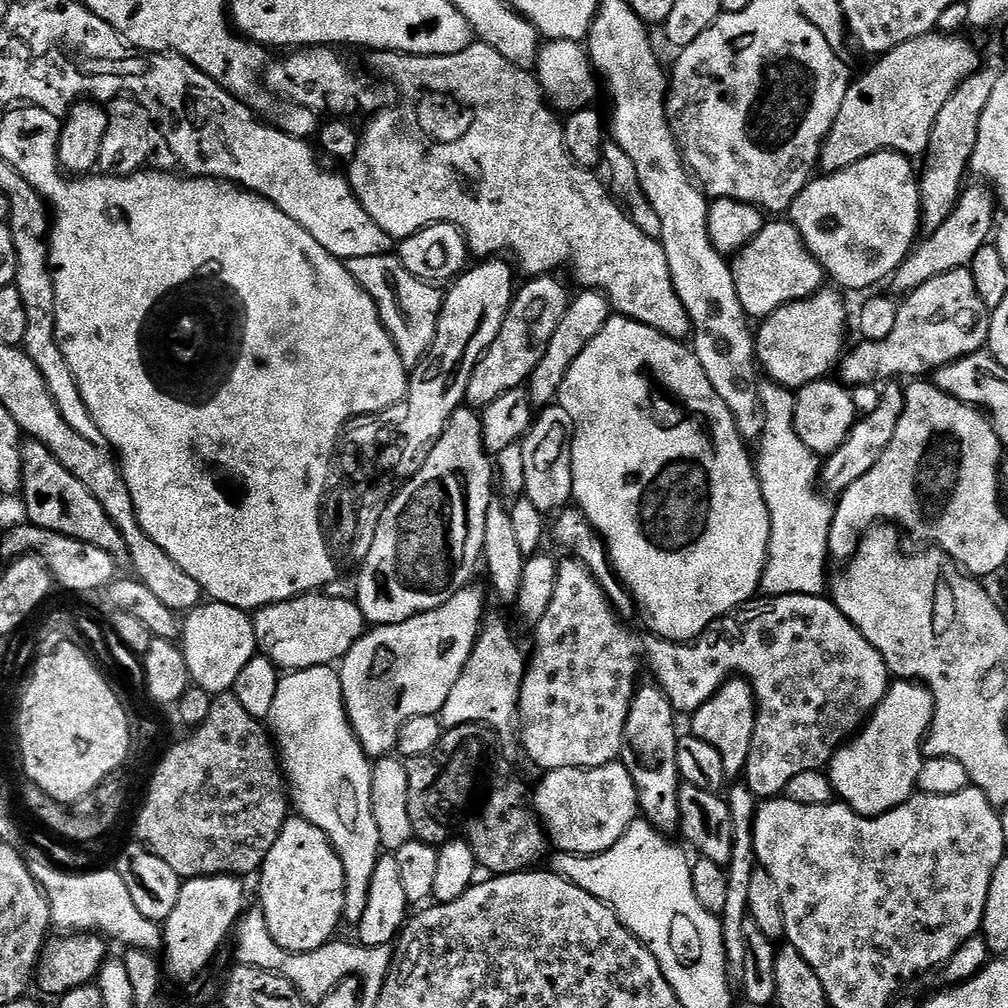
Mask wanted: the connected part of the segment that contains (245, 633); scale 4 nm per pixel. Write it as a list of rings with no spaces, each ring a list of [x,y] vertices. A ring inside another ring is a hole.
[[[202,602],[187,613],[182,620],[182,647],[191,683],[213,698],[223,692],[232,692],[238,682],[238,674],[258,654],[256,626],[253,617],[245,609],[229,604]]]

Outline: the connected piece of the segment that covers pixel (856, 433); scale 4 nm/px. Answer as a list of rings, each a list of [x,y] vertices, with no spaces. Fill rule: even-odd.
[[[888,382],[883,385],[876,411],[861,415],[848,431],[844,444],[838,446],[838,450],[834,450],[823,461],[818,480],[822,488],[824,483],[825,493],[839,494],[854,486],[854,482],[858,482],[858,478],[862,478],[862,474],[866,474],[866,470],[870,470],[870,466],[878,462],[886,446],[890,446],[890,438],[894,438],[894,426],[898,426],[900,409],[904,402],[904,388],[896,384],[899,383]]]

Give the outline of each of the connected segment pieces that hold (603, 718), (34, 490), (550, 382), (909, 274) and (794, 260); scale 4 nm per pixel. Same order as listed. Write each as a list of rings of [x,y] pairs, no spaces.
[[[564,558],[558,564],[558,586],[554,586],[554,598],[550,602],[550,607],[546,609],[546,614],[542,614],[542,622],[534,626],[536,632],[536,649],[527,661],[524,670],[524,681],[520,691],[520,705],[518,707],[518,725],[520,724],[520,744],[524,747],[524,752],[540,767],[540,770],[551,770],[553,768],[601,768],[613,763],[619,757],[622,738],[624,737],[624,727],[626,726],[626,714],[630,708],[632,695],[636,693],[638,679],[636,675],[640,672],[640,640],[636,636],[631,636],[626,629],[620,625],[621,617],[618,615],[612,603],[608,600],[608,595],[604,589],[583,564],[571,559]]]
[[[27,439],[21,445],[23,460],[23,486],[20,491],[22,506],[27,510],[28,522],[36,528],[50,530],[60,536],[98,546],[106,550],[119,565],[130,562],[125,539],[106,514],[100,502],[90,494],[86,486],[70,474],[46,447],[36,440]]]
[[[580,290],[569,299],[566,314],[562,314],[562,322],[558,322],[558,330],[554,330],[554,338],[546,346],[546,354],[542,354],[542,362],[533,370],[526,385],[529,400],[536,406],[548,406],[559,397],[560,387],[568,367],[580,351],[602,330],[602,326],[610,319],[610,305],[607,296],[599,290]]]
[[[980,182],[972,183],[976,184],[970,185],[969,188],[967,185],[961,191],[954,210],[950,210],[946,222],[942,222],[938,230],[925,235],[909,252],[908,257],[896,267],[896,271],[890,277],[893,293],[907,294],[918,286],[930,282],[930,278],[938,278],[938,274],[968,268],[974,254],[978,254],[978,250],[982,250],[982,246],[989,243],[998,219],[998,201],[991,187]]]
[[[784,218],[765,223],[764,228],[751,242],[735,253],[731,261],[738,302],[750,318],[763,318],[777,312],[782,306],[805,300],[821,291],[826,273],[805,246],[800,232]]]

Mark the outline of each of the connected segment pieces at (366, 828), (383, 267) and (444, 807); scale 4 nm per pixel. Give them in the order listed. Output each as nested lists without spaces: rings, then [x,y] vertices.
[[[314,666],[301,672],[281,675],[278,691],[274,694],[274,706],[270,706],[266,724],[274,737],[274,747],[286,777],[290,804],[295,815],[318,826],[318,830],[322,830],[322,834],[326,834],[334,846],[338,858],[342,858],[342,870],[346,874],[343,923],[358,926],[362,922],[362,914],[366,914],[366,902],[370,902],[370,882],[374,878],[382,849],[378,838],[378,822],[374,822],[372,809],[373,761],[362,750],[360,740],[348,720],[339,671],[332,666]]]
[[[394,254],[352,258],[345,261],[348,273],[371,296],[379,311],[380,320],[391,334],[402,364],[409,372],[420,364],[421,358],[433,344],[437,332],[437,320],[443,304],[443,291],[437,285],[418,279],[402,266]]]
[[[463,724],[461,727],[447,729],[440,737],[440,744],[430,755],[419,756],[418,758],[404,760],[406,766],[407,781],[409,783],[409,801],[407,810],[410,813],[410,822],[412,835],[415,839],[422,841],[424,844],[429,844],[432,847],[437,847],[447,843],[454,835],[462,833],[463,839],[467,840],[468,845],[474,850],[474,858],[477,865],[481,869],[484,868],[485,873],[505,876],[506,874],[514,874],[515,872],[526,872],[537,867],[536,864],[544,855],[549,855],[550,841],[548,833],[544,831],[544,825],[540,822],[540,817],[536,815],[536,810],[533,801],[530,799],[530,788],[527,788],[522,781],[512,776],[506,769],[500,769],[498,763],[494,762],[496,758],[496,736],[497,733],[487,725],[480,724]]]

